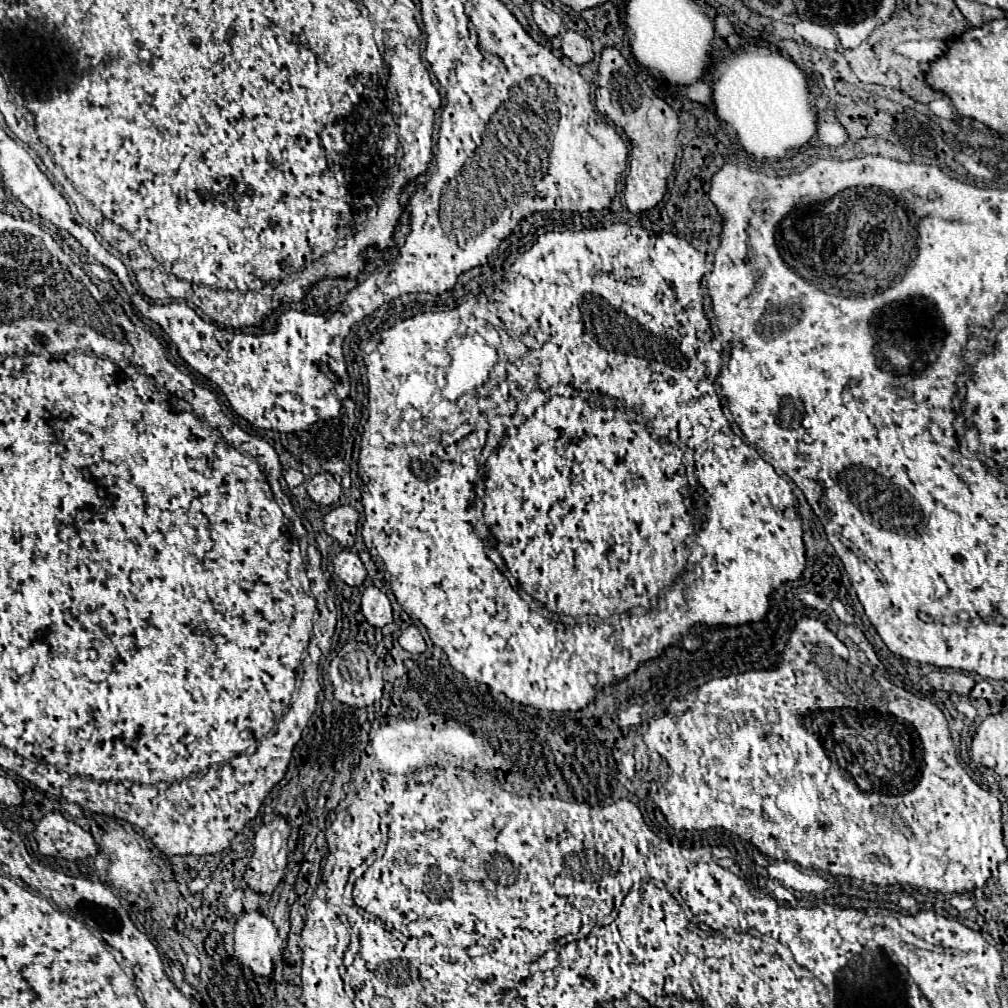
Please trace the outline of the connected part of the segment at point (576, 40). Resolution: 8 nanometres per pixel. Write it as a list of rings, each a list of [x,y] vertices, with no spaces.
[[[567,30],[561,38],[561,50],[563,54],[577,66],[583,66],[593,60],[593,50],[591,50],[591,40],[579,36],[573,30]]]

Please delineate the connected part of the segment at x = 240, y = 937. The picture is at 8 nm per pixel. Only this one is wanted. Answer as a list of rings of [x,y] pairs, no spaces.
[[[249,912],[235,926],[235,956],[251,968],[255,976],[273,972],[273,956],[281,952],[281,938],[273,922],[261,912]]]

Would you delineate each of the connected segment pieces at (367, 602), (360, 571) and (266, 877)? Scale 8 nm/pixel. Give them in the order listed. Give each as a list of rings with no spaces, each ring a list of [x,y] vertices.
[[[369,586],[363,592],[361,612],[363,612],[365,620],[375,628],[383,628],[385,624],[389,624],[393,620],[393,610],[391,610],[389,598],[375,586]]]
[[[351,550],[339,552],[333,560],[333,566],[335,566],[335,574],[349,586],[361,586],[365,576],[367,576],[367,570],[365,570],[363,562]]]
[[[277,816],[269,826],[259,828],[253,840],[253,856],[247,864],[245,882],[253,892],[271,894],[283,880],[287,864],[287,838],[289,824],[283,816]]]

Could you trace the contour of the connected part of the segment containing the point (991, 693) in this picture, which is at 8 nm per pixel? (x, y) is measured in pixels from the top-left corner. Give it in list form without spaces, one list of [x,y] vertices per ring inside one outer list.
[[[979,680],[979,682],[973,686],[973,690],[969,692],[969,696],[971,696],[971,698],[993,700],[993,698],[995,698],[995,690],[993,690],[993,686],[991,686],[987,680]]]

